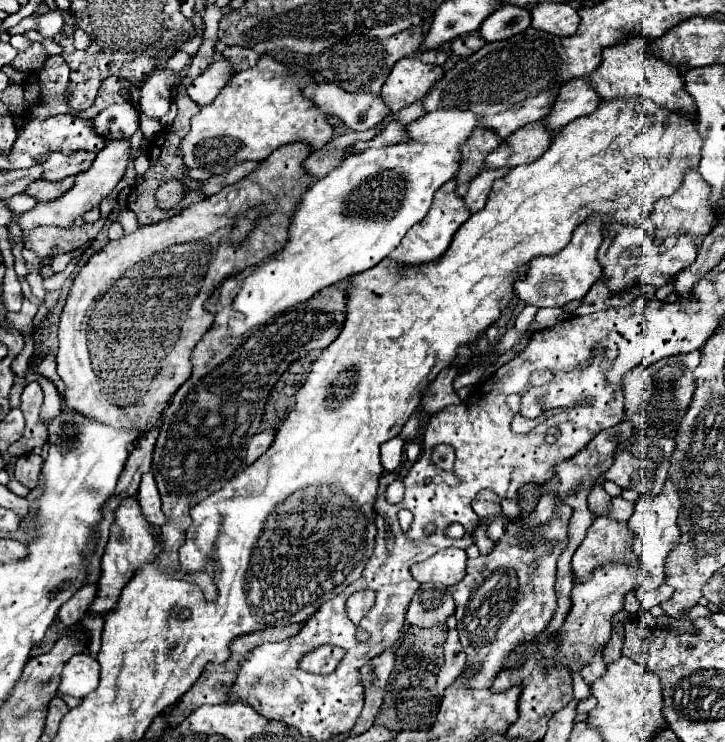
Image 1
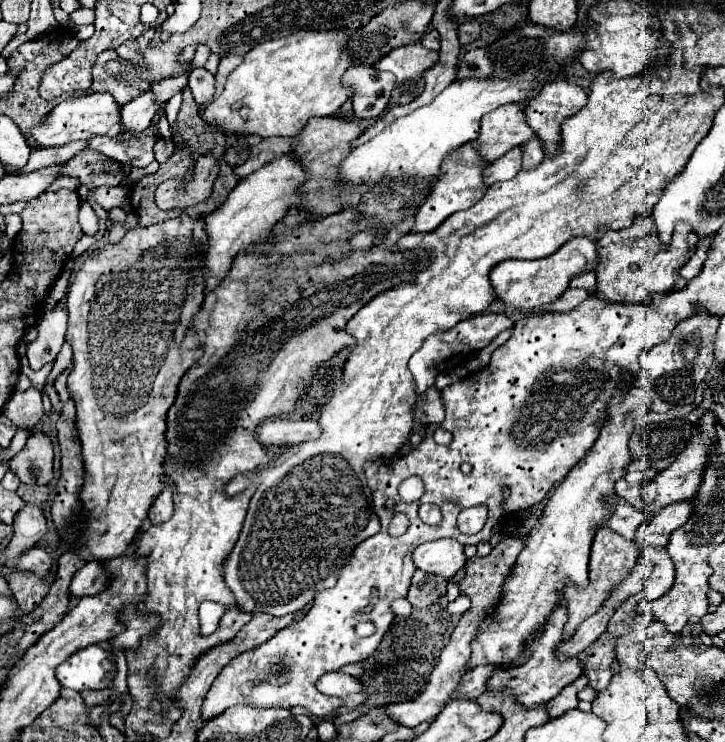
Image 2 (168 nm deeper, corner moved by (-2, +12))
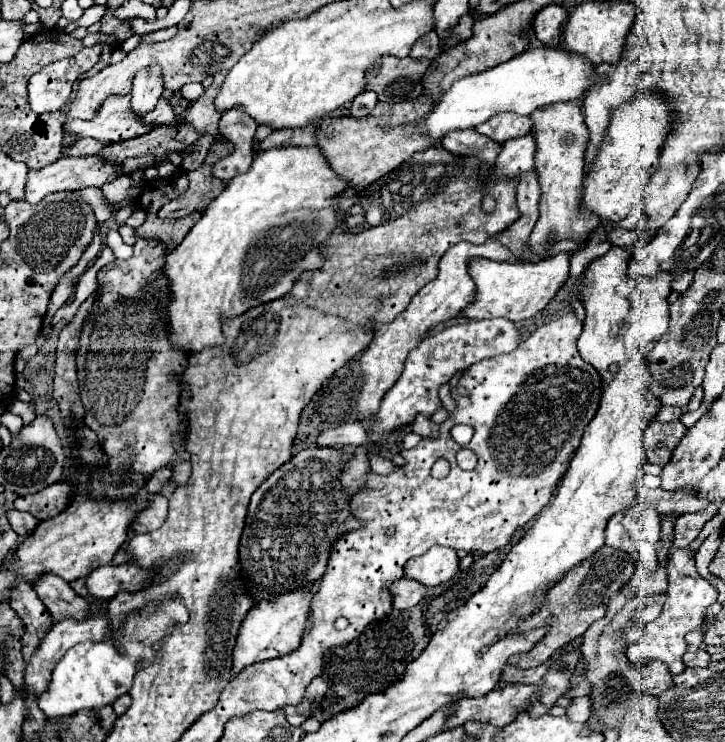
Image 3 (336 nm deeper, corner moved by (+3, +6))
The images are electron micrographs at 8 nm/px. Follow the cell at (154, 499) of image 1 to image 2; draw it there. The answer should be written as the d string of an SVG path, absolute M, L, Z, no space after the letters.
M170 484L164 492L158 494L158 498L154 500L154 504L150 508L150 514L148 514L152 524L162 524L162 522L170 520L170 516L172 516L172 504L174 504L172 502L172 494L174 494L174 484Z

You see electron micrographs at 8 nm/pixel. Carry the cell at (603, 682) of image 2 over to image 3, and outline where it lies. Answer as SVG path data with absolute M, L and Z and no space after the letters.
M589 696L573 698L567 708L567 718L571 718L573 722L585 722L589 716L591 716L591 698Z

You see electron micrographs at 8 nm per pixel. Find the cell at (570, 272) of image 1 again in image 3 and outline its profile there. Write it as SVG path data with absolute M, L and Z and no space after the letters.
M561 252L549 260L541 260L537 264L527 262L495 262L485 258L475 258L469 262L471 278L477 286L477 298L471 306L465 308L465 318L497 318L503 316L507 320L527 320L539 314L549 300L555 298L559 288L569 278L569 252Z

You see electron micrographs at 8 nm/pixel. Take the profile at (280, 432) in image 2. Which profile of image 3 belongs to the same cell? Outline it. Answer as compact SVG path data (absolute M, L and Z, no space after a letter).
M347 422L341 426L333 426L317 436L317 446L323 442L367 442L367 432L359 422Z

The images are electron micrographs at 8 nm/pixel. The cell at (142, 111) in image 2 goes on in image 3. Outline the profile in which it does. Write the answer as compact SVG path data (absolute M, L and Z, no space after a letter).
M151 66L151 70L145 70L137 74L133 82L133 92L131 92L131 112L139 118L143 118L147 112L155 110L159 98L163 94L161 88L161 72L157 66Z

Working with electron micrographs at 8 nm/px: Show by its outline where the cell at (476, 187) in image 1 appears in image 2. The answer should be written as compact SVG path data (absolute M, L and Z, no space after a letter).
M520 146L508 150L504 156L494 160L494 164L488 164L484 168L484 184L492 186L494 182L510 180L518 174L518 168L522 168L522 148Z

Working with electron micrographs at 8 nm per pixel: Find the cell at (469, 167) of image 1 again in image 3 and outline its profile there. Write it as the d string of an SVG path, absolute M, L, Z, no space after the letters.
M505 112L505 114L497 114L497 116L489 118L485 124L479 124L475 130L479 134L491 138L497 144L503 144L511 138L521 138L521 136L529 134L531 120L527 116Z

